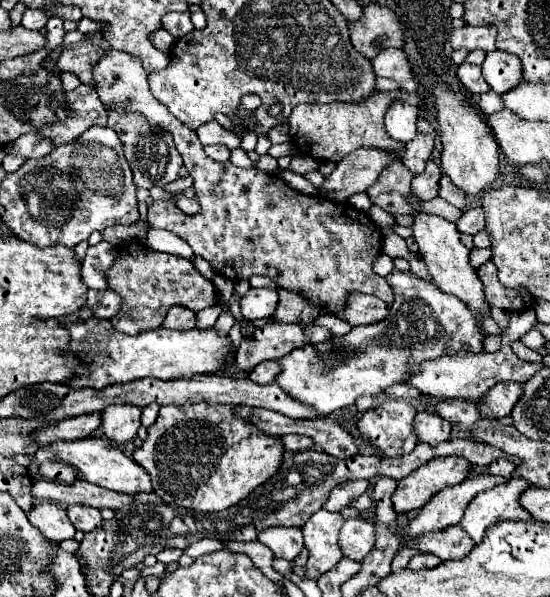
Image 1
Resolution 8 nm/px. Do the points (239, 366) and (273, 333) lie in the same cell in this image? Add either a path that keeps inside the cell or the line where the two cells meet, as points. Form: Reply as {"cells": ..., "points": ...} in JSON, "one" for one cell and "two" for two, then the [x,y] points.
{"cells":"one","points":[[244,365]]}

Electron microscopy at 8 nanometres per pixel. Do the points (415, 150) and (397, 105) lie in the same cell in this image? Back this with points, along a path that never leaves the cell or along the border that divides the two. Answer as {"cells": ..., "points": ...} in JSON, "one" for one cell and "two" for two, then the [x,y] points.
{"cells":"two","points":[[406,143],[408,143],[410,140],[413,140],[414,136],[416,136],[416,124],[417,119],[419,117]]}

